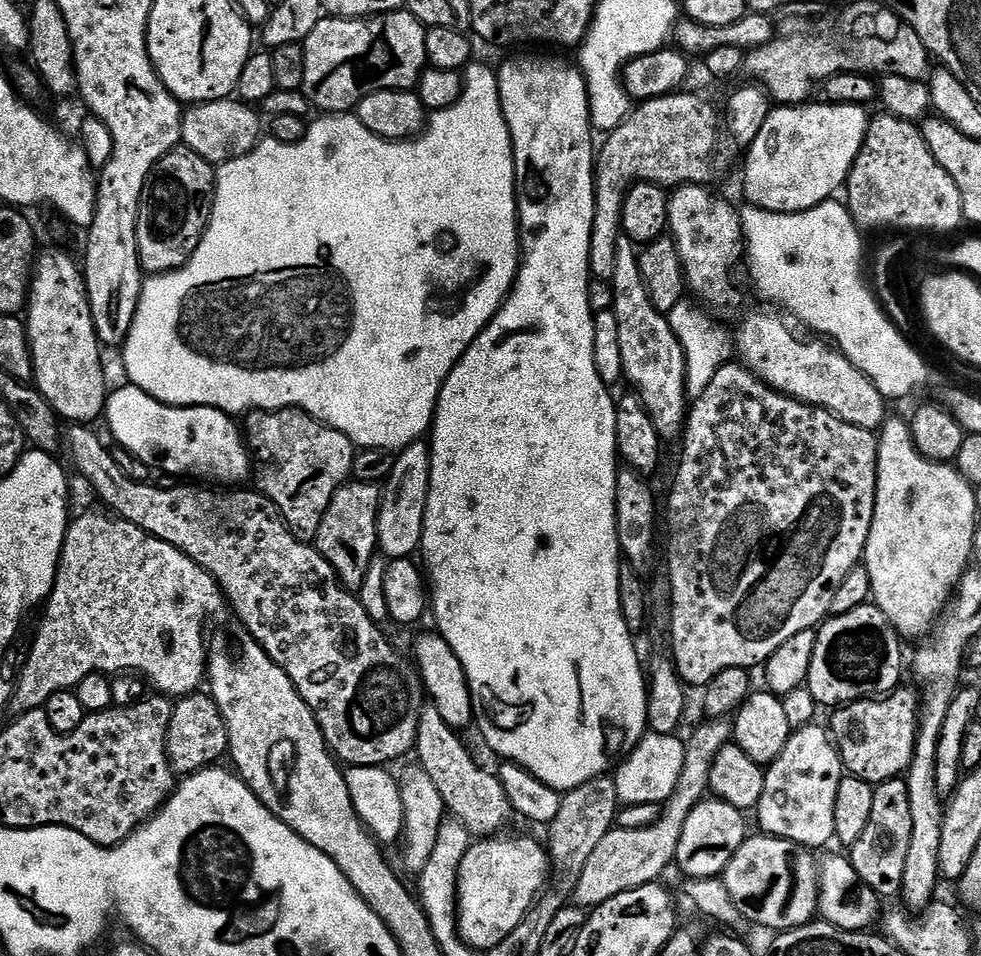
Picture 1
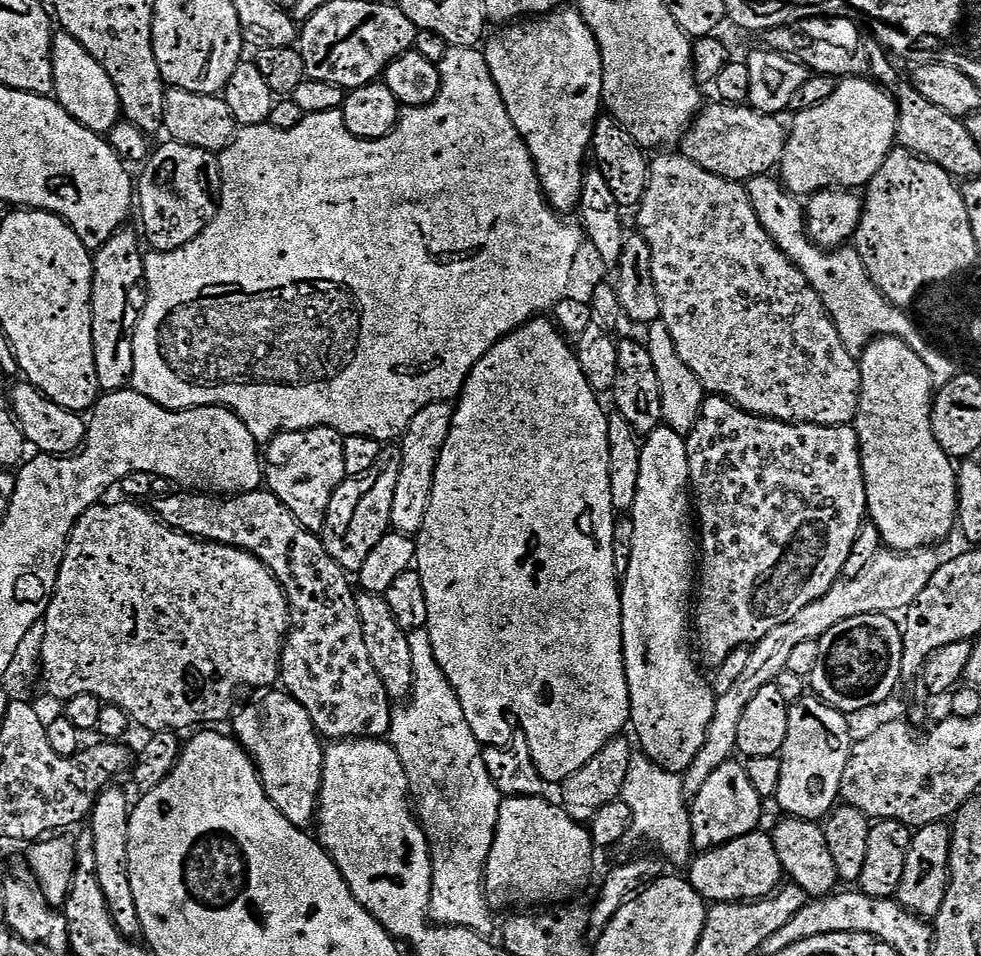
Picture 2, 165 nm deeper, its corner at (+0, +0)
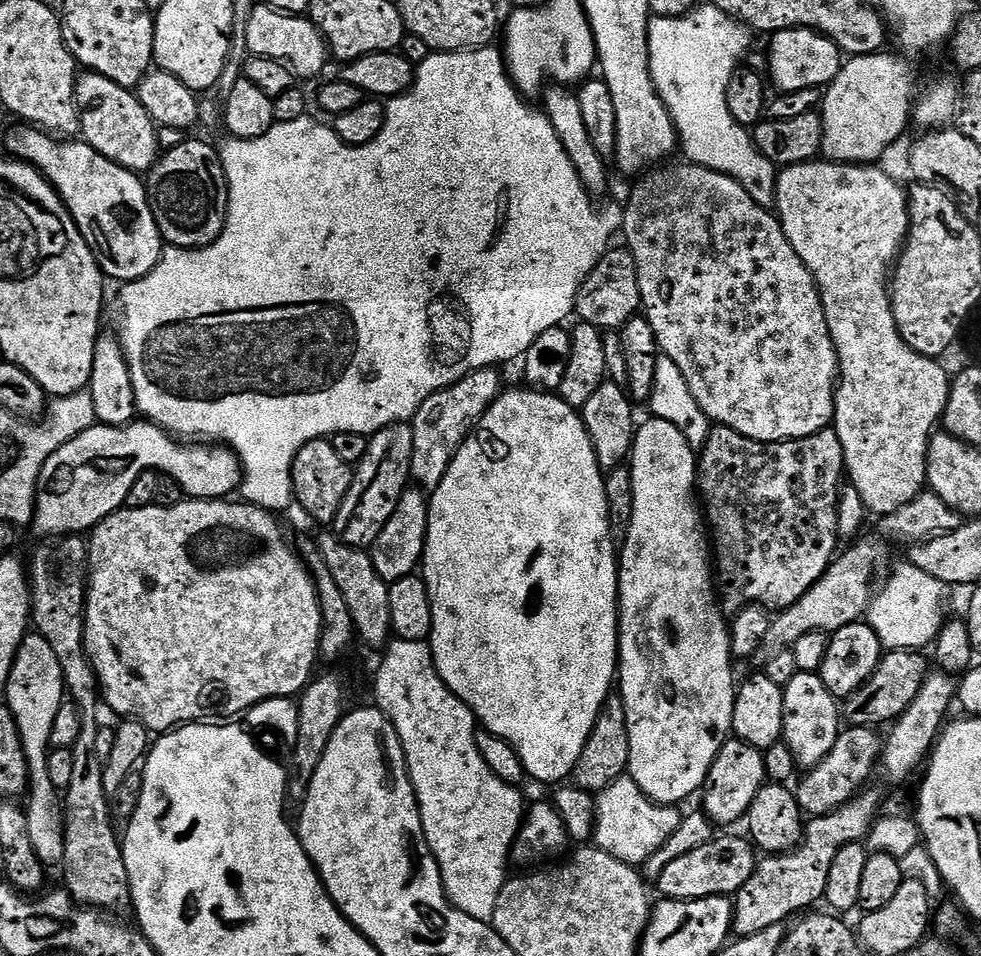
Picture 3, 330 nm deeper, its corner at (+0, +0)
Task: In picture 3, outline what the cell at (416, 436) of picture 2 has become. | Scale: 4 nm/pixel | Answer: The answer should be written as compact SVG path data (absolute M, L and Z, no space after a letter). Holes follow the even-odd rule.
M483 368L463 376L448 388L438 390L422 402L422 406L412 417L412 433L414 434L414 458L412 459L412 480L418 482L424 490L434 490L446 478L446 470L450 470L450 462L458 454L465 440L472 435L481 418L490 405L500 397L499 371L496 368Z

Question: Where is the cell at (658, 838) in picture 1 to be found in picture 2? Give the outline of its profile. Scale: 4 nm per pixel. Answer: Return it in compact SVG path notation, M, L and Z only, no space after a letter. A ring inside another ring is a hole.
M932 546L914 548L911 552L878 551L858 577L837 580L831 590L822 594L822 598L810 602L810 606L806 606L806 610L800 611L796 617L790 618L790 622L778 626L778 630L770 630L766 638L751 645L749 661L734 686L717 695L714 718L710 718L706 740L702 742L702 748L698 750L690 766L682 773L685 797L696 796L698 790L702 790L702 785L710 779L710 774L714 774L718 766L737 755L738 722L742 722L742 713L746 711L746 706L750 706L754 694L762 690L762 686L775 684L778 676L788 667L790 653L801 642L819 640L826 634L826 630L830 630L830 626L838 626L838 622L846 618L858 618L862 614L903 613L926 588L926 584L934 577L935 571L942 563L942 556L936 551Z

